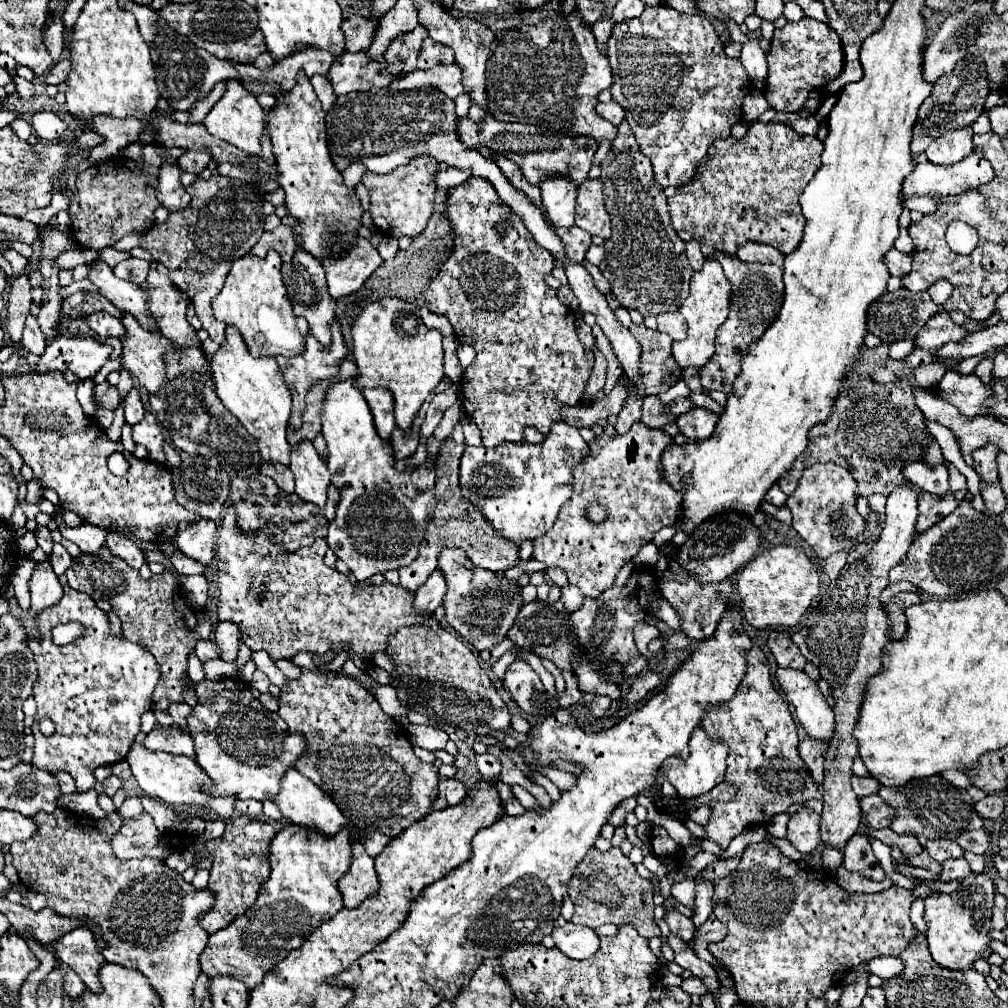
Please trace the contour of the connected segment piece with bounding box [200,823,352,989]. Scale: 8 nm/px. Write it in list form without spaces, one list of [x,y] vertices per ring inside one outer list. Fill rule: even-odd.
[[[294,823],[278,831],[268,855],[270,877],[262,883],[258,899],[248,909],[248,915],[238,917],[232,925],[210,935],[200,955],[202,973],[208,977],[232,975],[236,979],[244,975],[244,985],[248,989],[262,983],[274,963],[298,949],[318,925],[332,919],[342,909],[338,879],[348,871],[350,857],[350,831],[324,837],[320,831],[310,831]]]

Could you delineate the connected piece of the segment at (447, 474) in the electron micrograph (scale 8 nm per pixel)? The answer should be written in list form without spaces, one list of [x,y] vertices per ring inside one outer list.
[[[450,437],[440,447],[440,457],[438,457],[438,467],[436,467],[436,493],[444,493],[444,495],[438,495],[438,503],[436,503],[436,509],[434,509],[432,519],[428,523],[428,531],[424,535],[418,559],[414,559],[414,563],[410,563],[408,567],[398,569],[400,585],[406,591],[416,591],[422,583],[426,583],[428,575],[438,565],[438,553],[444,547],[464,549],[466,555],[470,557],[470,561],[476,567],[482,567],[482,569],[488,569],[488,571],[494,571],[494,573],[506,571],[510,565],[514,565],[518,561],[518,547],[512,541],[498,539],[498,535],[490,527],[490,523],[478,513],[478,507],[472,507],[472,505],[468,507],[468,503],[460,495],[458,463],[460,463],[460,457],[464,453],[464,447],[466,445],[454,443]]]

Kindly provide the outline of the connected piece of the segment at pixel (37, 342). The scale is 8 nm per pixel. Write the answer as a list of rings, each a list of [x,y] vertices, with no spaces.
[[[30,313],[26,317],[26,327],[24,327],[24,335],[22,335],[22,341],[24,349],[28,349],[30,353],[36,353],[36,355],[42,355],[42,351],[46,349],[46,341],[44,341],[44,335],[36,323],[36,317]]]

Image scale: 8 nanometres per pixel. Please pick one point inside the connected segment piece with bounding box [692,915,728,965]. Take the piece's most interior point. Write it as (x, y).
(712, 931)

